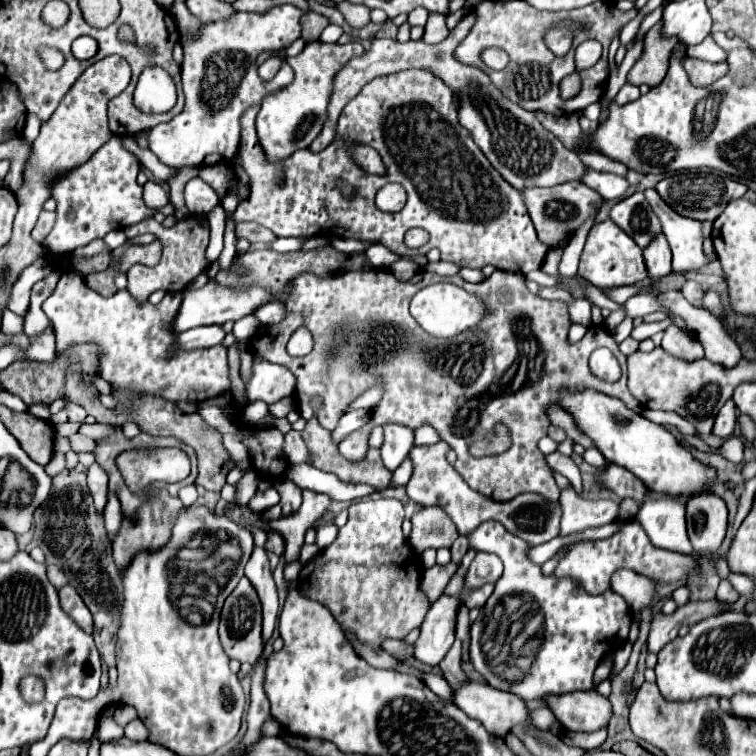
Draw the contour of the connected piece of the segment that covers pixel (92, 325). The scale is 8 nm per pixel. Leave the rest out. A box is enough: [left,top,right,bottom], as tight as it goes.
[42,272,232,414]

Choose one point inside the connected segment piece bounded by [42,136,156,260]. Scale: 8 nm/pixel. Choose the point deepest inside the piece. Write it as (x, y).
(103, 195)

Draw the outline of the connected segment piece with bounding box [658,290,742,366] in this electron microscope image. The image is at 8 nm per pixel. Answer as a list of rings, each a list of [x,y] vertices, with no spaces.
[[[670,290],[668,294],[660,294],[658,302],[674,316],[680,316],[688,328],[692,328],[696,334],[700,334],[700,344],[706,350],[706,358],[724,364],[734,366],[742,352],[738,344],[728,336],[728,332],[722,328],[722,324],[704,308],[694,308],[686,302],[686,298],[680,294],[680,290]]]

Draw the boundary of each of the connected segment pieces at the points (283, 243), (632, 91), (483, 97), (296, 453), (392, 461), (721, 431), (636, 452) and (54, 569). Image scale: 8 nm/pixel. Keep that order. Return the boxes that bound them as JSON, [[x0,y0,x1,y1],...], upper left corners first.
[[268,238,304,252],[616,82,640,104],[310,10,586,190],[286,430,310,464],[380,424,414,470],[712,400,736,438],[558,390,716,496],[48,566,68,588]]

